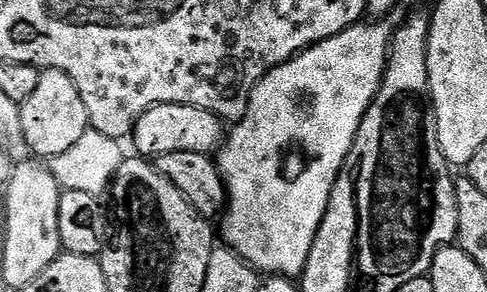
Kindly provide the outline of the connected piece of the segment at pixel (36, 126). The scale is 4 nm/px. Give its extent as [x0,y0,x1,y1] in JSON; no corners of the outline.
[20,69,89,157]

